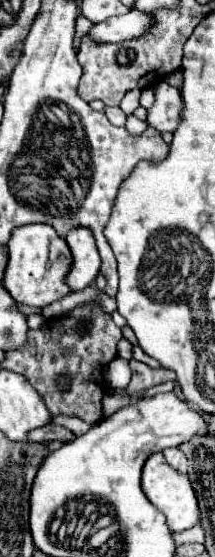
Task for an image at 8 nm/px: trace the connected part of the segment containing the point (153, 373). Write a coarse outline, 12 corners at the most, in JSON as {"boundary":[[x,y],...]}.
{"boundary":[[130,360],[132,380],[126,392],[134,398],[154,384],[174,380],[168,368],[150,368]]}

